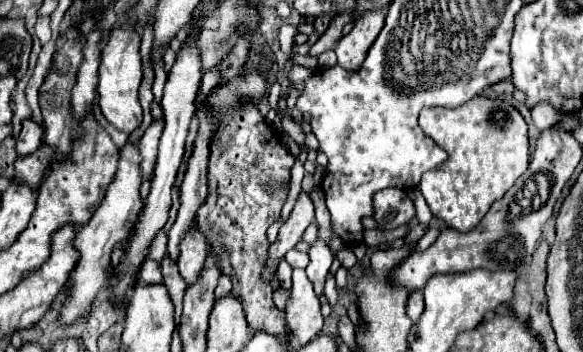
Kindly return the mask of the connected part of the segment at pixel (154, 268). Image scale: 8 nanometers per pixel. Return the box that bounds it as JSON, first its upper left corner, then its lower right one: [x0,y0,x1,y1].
[140,259,162,283]

